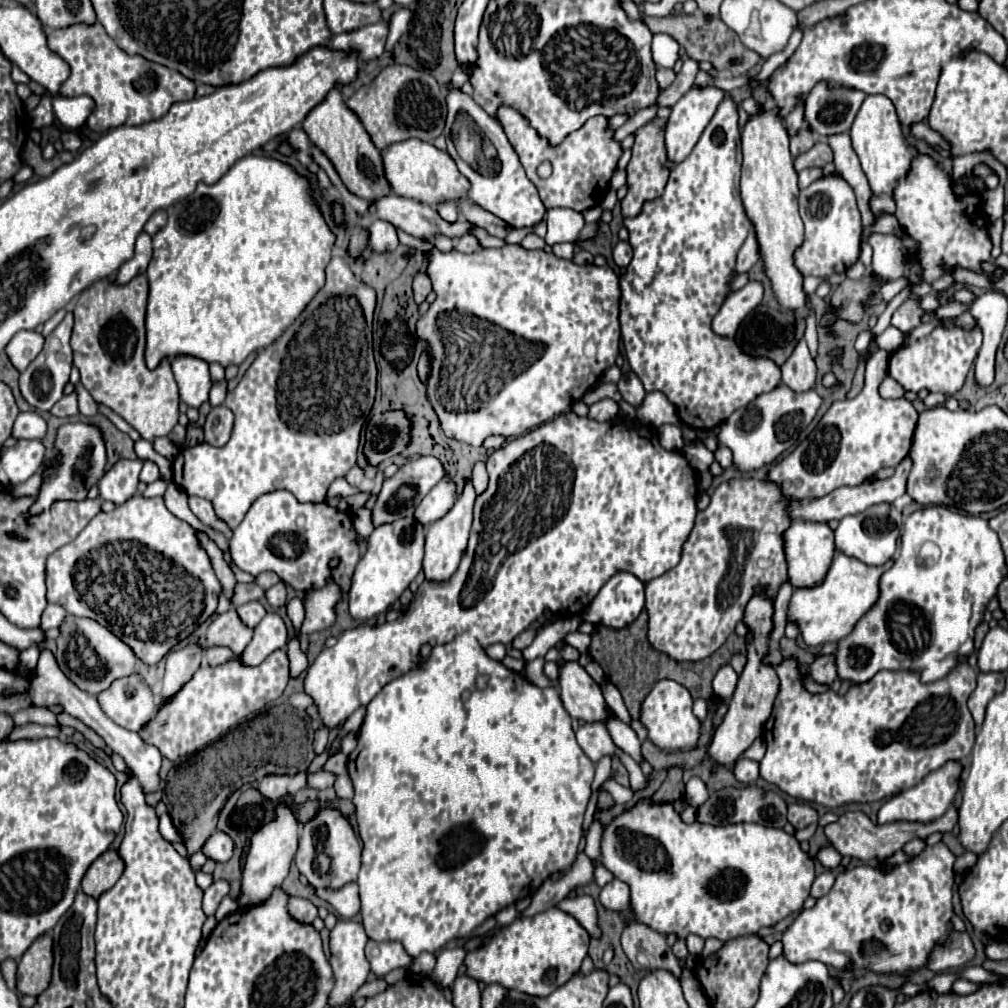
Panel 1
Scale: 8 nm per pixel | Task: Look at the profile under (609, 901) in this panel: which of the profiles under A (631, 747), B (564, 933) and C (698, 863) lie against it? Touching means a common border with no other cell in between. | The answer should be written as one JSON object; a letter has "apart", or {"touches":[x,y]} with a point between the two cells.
{"A":"apart","B":"apart","C":{"touches":[627,884]}}

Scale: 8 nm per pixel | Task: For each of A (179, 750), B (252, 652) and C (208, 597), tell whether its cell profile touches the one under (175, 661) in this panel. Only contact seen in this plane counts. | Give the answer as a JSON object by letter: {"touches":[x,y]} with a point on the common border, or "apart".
{"A":{"touches":[183,683]},"B":"apart","C":{"touches":[172,649]}}

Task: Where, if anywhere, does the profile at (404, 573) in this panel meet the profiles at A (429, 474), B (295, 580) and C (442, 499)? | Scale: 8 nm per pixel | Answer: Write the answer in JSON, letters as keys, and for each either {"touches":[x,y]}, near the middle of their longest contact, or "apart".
{"A":{"touches":[394,520]},"B":{"touches":[354,570]},"C":{"touches":[419,521]}}

